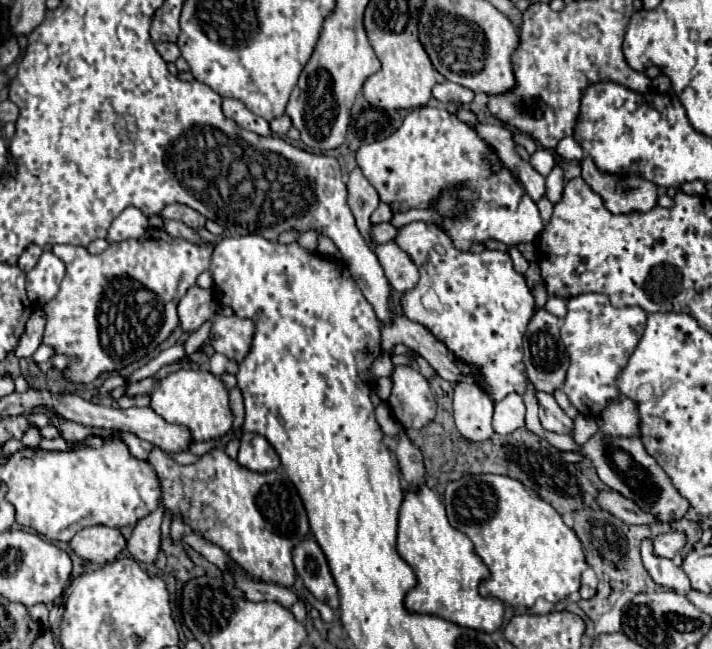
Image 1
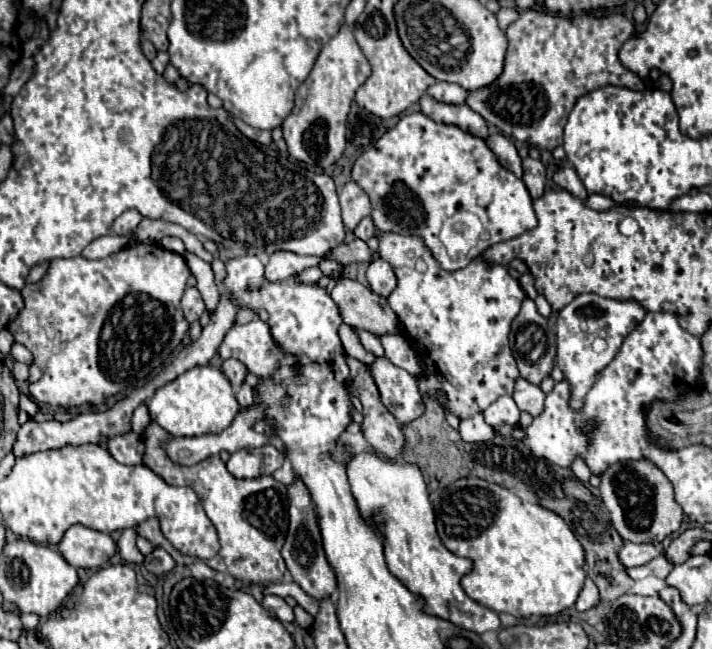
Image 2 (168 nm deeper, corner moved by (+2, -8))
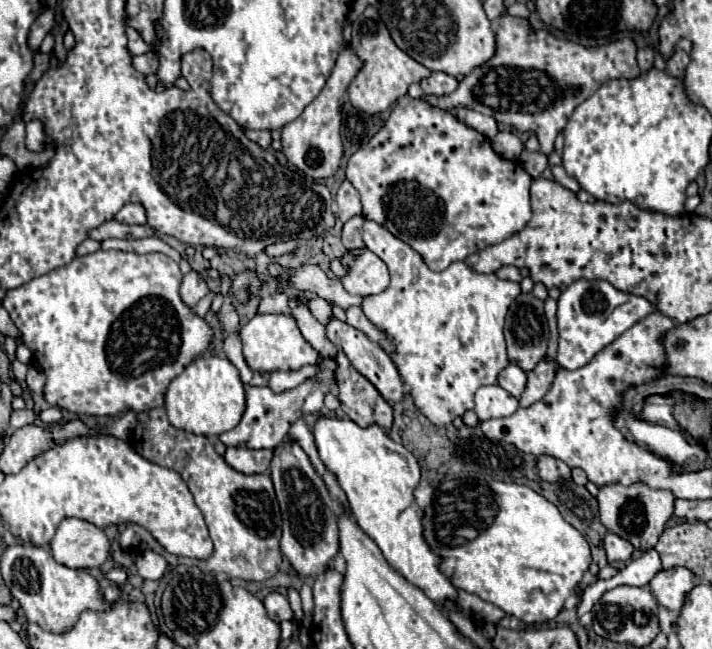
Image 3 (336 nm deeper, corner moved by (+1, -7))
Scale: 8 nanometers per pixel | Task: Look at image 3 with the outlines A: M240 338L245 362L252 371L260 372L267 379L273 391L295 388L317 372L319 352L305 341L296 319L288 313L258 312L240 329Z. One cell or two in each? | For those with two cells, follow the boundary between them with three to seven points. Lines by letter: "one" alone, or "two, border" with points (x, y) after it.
A: two, border (316, 364), (303, 365), (296, 370), (260, 372)

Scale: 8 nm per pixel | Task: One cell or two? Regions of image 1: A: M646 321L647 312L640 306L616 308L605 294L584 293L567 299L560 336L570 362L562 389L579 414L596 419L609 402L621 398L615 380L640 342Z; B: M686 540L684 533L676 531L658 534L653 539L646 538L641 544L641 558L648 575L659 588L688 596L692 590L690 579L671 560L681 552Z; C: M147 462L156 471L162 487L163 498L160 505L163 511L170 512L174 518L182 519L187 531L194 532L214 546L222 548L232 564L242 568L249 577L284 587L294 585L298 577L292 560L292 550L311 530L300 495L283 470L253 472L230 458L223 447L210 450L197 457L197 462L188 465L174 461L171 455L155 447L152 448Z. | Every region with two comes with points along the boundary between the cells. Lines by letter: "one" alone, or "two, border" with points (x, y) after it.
A: one
B: two, border (653, 539), (652, 551), (656, 555), (670, 559)
C: one

